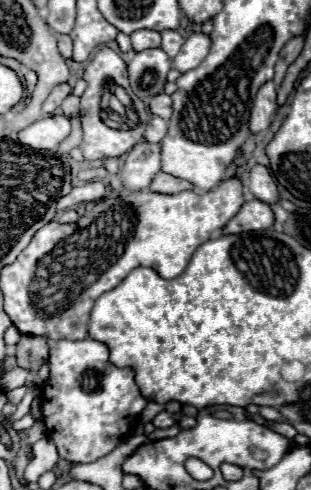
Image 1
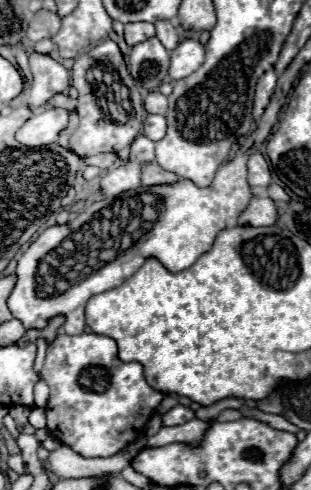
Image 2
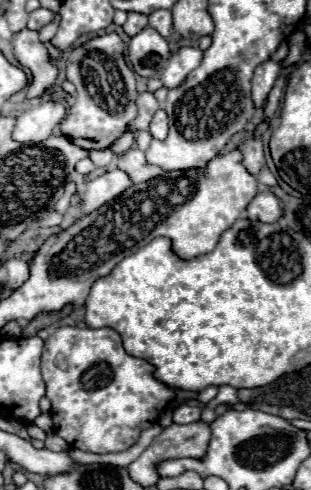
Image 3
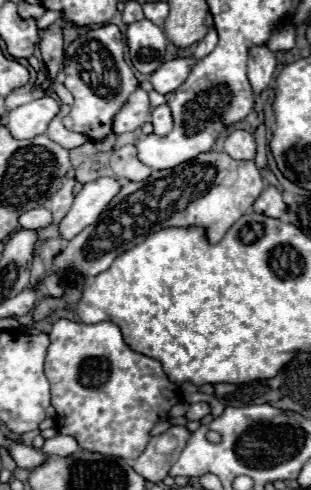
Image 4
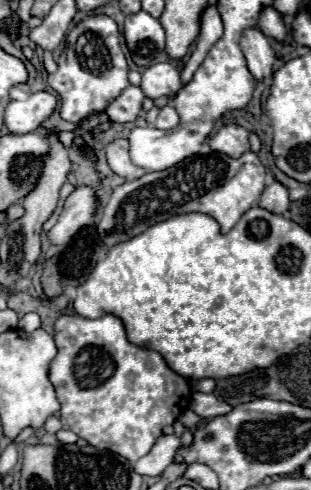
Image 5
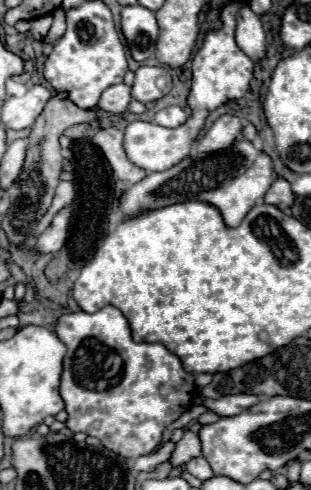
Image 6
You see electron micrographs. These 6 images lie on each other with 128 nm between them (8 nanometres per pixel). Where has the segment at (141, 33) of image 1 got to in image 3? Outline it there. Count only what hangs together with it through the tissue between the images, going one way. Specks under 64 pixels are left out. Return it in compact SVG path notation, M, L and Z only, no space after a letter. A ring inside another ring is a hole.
M130 12L128 14L128 20L126 20L126 24L122 26L124 28L124 32L128 34L128 36L136 36L136 32L140 32L142 28L146 28L148 26L148 18L144 16L144 14L134 14L134 12Z

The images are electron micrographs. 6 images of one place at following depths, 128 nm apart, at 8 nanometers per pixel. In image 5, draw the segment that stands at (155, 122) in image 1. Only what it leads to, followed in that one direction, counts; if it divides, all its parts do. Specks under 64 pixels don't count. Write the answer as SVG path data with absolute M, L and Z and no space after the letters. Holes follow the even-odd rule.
M170 104L160 108L160 114L158 114L154 126L160 128L160 130L172 130L172 128L176 128L178 126L178 114L176 114L176 110Z

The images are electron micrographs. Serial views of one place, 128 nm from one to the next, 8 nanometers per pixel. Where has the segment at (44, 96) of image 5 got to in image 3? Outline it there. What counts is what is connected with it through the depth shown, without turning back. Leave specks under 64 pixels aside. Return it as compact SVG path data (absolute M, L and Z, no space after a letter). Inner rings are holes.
M54 100L34 106L16 118L16 128L12 138L24 144L40 144L40 140L46 140L52 134L56 134L66 114L68 114L66 106Z

